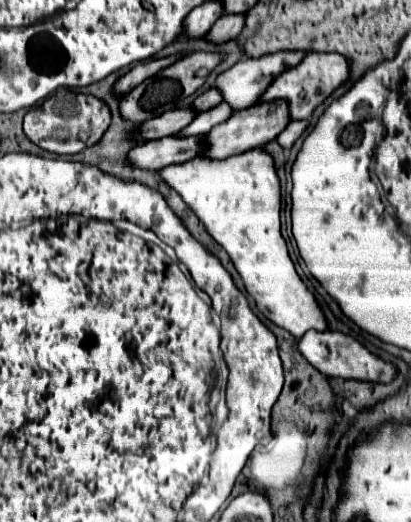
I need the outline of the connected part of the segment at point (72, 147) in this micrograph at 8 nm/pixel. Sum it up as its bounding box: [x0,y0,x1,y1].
[24,89,110,155]

